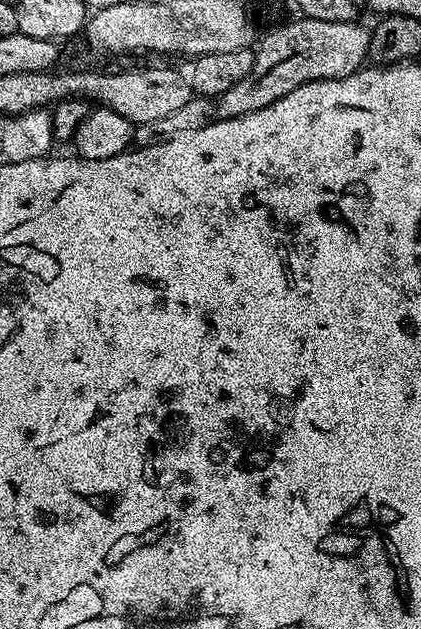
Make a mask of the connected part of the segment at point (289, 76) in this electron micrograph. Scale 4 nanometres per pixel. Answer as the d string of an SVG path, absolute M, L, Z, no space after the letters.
M298 18L292 23L281 24L276 31L271 31L264 39L262 36L258 40L255 64L249 77L245 77L245 81L237 81L233 89L218 96L218 118L232 119L253 113L257 109L265 109L273 105L273 101L281 101L285 93L293 93L293 89L301 85L322 79L349 77L368 62L371 33L359 21L346 23Z

